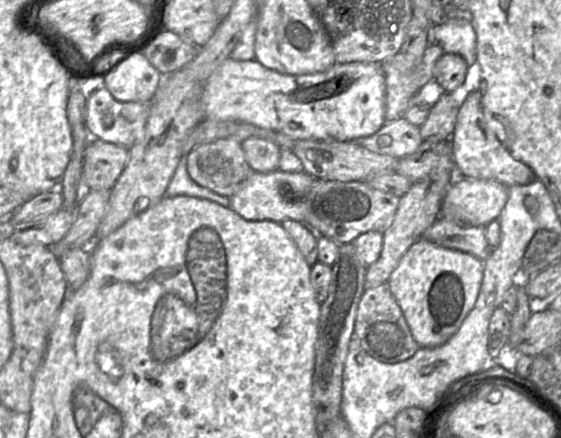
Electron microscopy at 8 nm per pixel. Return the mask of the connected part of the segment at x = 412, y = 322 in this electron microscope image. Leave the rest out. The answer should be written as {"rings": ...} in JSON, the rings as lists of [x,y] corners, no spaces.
{"rings":[[[421,237],[392,271],[388,283],[410,332],[420,347],[446,343],[474,307],[484,275],[484,262],[472,254],[439,246]]]}

